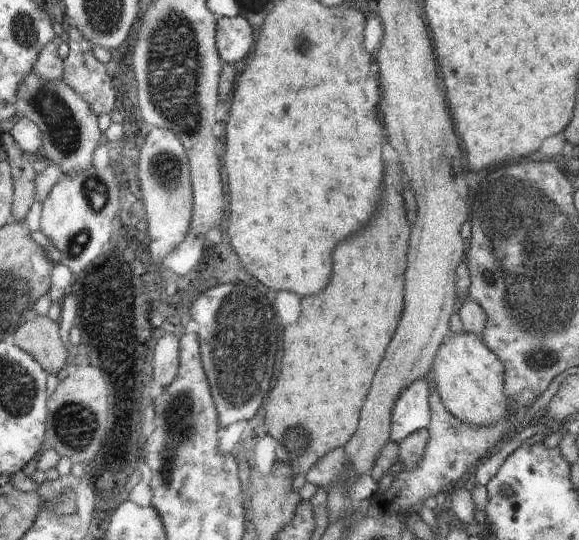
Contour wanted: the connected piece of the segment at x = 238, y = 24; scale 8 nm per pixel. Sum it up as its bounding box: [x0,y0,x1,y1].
[216,16,253,67]

